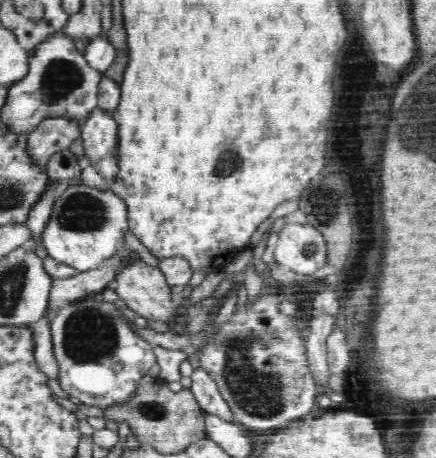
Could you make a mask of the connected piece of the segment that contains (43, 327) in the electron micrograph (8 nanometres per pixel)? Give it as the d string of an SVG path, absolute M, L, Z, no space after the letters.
M44 314L43 318L31 327L34 339L34 362L40 372L57 379L59 366L54 357L50 324L51 318Z

